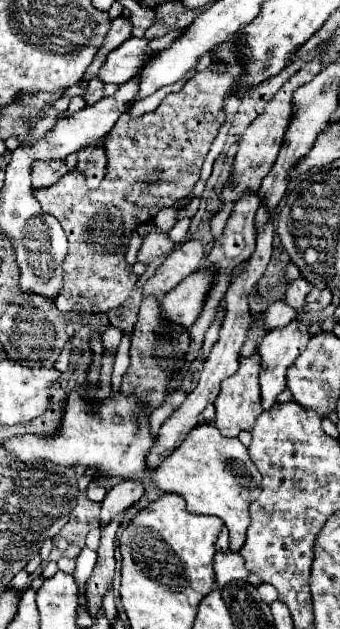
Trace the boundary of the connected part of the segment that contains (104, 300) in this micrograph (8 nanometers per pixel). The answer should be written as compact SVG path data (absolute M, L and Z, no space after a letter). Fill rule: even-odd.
M230 41L222 43L218 51L226 61L224 73L208 67L196 73L178 93L166 95L156 111L144 117L122 115L118 119L112 129L112 159L98 189L90 191L84 185L82 173L70 171L54 185L32 191L42 211L54 215L68 237L62 289L54 297L56 309L104 313L120 307L128 299L138 281L138 275L124 259L132 233L140 225L150 223L160 209L172 207L190 195L194 183L200 179L204 157L226 123L224 99L238 71L230 67ZM154 169L162 169L162 181L148 183Z

